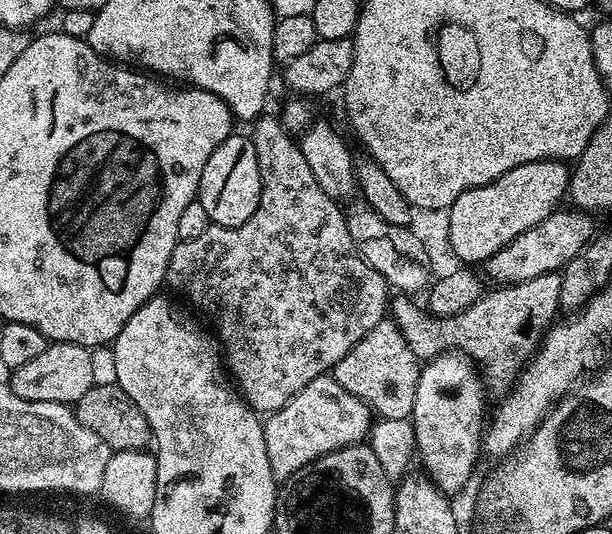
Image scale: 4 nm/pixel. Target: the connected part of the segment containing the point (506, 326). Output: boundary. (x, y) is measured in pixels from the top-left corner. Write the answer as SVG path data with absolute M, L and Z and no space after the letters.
M555 272L520 284L490 288L494 290L487 289L476 304L447 318L429 313L421 305L413 306L411 295L398 292L389 299L388 314L400 328L415 358L429 360L453 350L467 354L478 367L485 385L502 396L514 385L555 321L554 313L559 313L561 304L561 280L561 273Z

